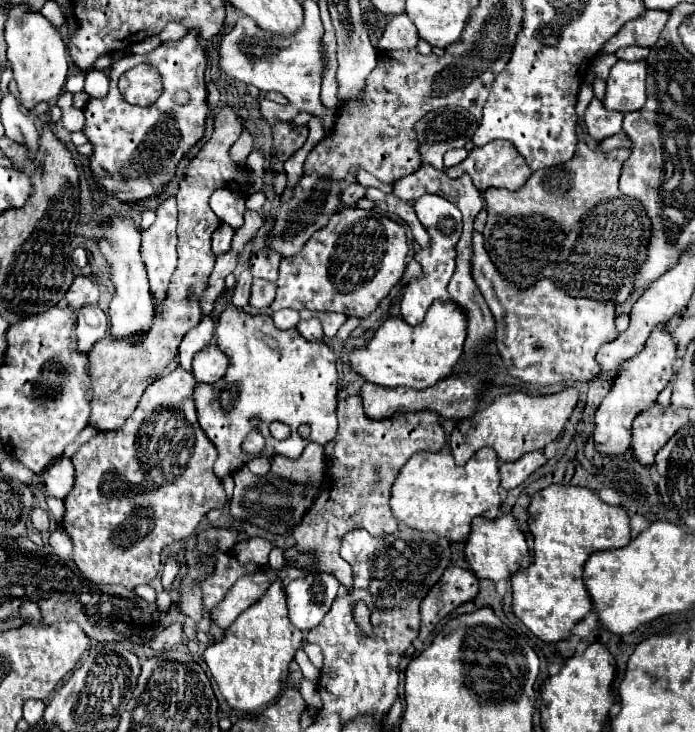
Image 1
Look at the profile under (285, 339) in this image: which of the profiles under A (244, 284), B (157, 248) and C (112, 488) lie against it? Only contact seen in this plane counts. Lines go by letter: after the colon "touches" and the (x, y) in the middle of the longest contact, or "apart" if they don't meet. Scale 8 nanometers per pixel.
A: touches (235, 305)
B: apart
C: touches (206, 434)

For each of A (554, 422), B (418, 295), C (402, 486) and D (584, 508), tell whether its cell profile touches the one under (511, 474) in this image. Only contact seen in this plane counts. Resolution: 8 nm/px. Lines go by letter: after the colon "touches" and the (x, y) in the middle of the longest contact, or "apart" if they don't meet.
A: touches (520, 456)
B: apart
C: touches (498, 473)
D: apart

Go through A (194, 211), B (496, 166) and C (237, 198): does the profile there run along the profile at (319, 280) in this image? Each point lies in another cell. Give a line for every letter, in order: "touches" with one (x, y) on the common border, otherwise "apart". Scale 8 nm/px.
A: apart
B: apart
C: apart

